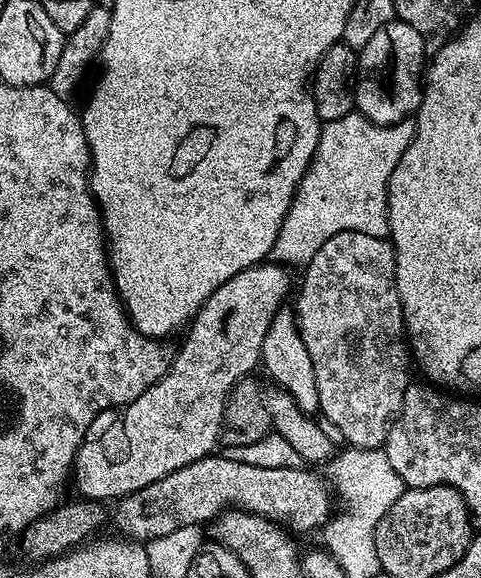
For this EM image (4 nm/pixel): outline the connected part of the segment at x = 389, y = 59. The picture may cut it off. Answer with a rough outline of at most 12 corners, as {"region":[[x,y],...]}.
{"region":[[378,27],[358,51],[355,108],[379,125],[424,98],[424,40]]}

